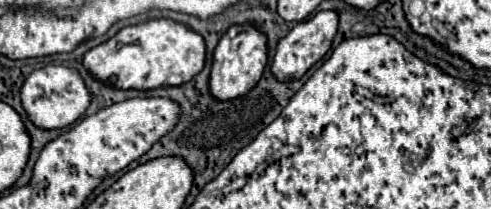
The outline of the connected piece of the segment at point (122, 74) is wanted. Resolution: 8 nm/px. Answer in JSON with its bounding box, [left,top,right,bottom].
[84,19,204,89]

